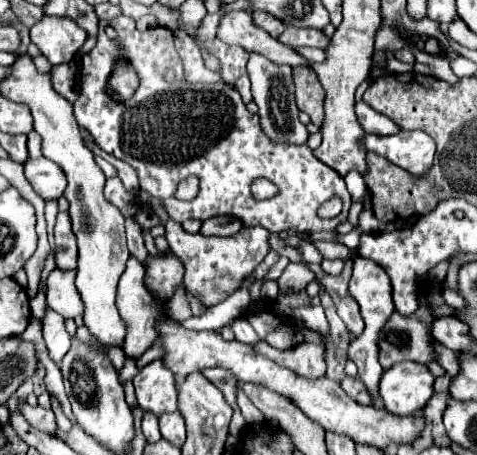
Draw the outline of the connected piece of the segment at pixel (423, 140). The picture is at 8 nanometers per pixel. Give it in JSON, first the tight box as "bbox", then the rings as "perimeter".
{"bbox":[361,131,435,175],"perimeter":[[[399,131],[389,137],[367,133],[361,143],[367,151],[377,153],[415,175],[425,173],[435,155],[435,141],[423,131]]]}

